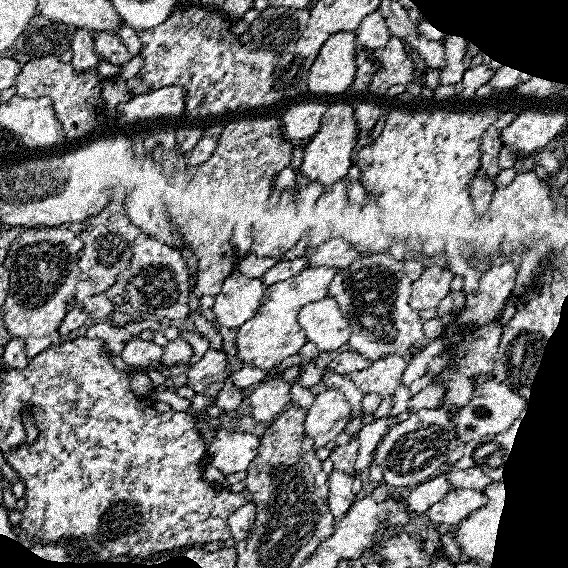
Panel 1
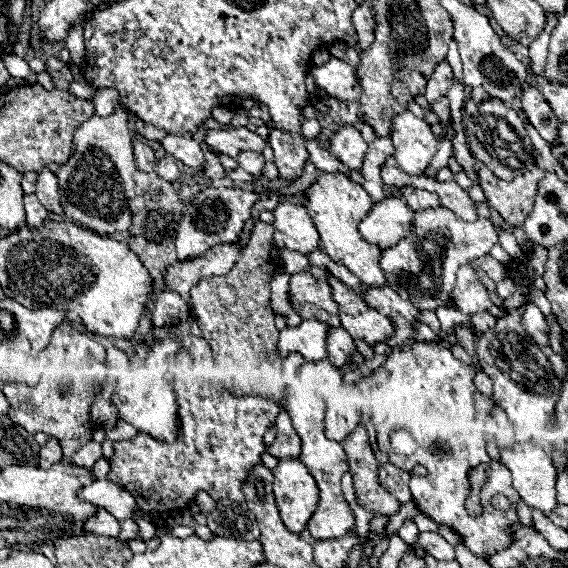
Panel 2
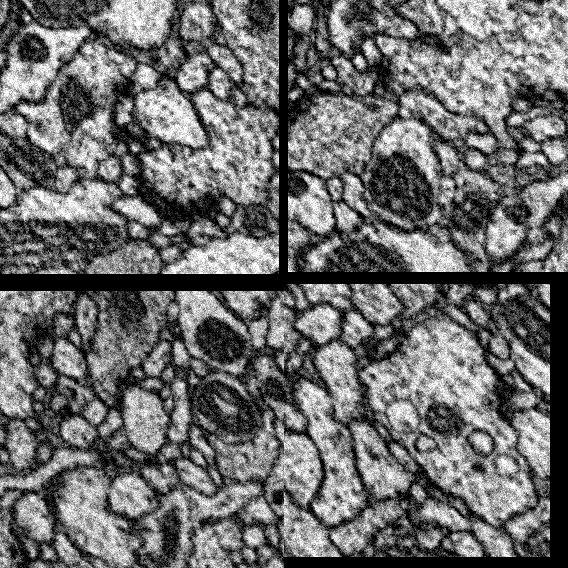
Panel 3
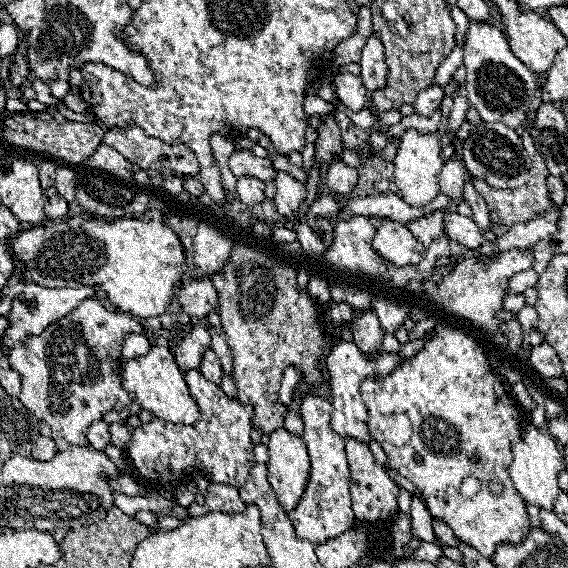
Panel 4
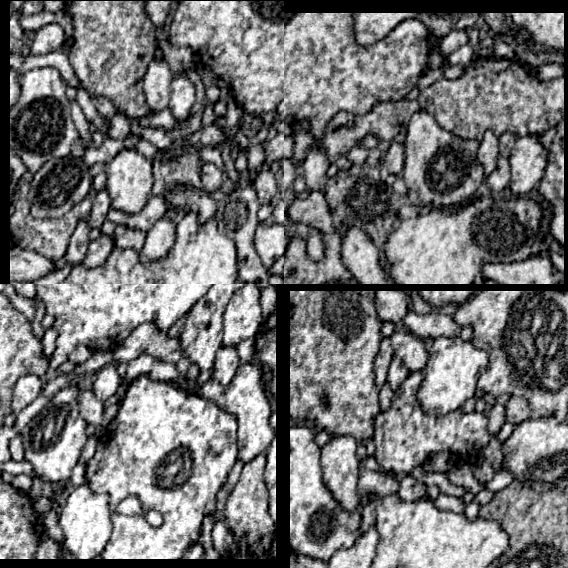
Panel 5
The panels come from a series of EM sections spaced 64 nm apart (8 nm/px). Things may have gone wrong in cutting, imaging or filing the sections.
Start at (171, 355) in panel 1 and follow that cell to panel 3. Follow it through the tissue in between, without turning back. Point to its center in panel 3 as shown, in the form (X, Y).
(557, 151)

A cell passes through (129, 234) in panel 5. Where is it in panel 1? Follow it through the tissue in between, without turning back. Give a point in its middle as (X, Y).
(345, 363)

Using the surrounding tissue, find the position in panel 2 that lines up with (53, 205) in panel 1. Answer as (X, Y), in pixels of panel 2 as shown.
(87, 252)

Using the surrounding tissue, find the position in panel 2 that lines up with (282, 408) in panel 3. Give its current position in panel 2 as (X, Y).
(554, 143)

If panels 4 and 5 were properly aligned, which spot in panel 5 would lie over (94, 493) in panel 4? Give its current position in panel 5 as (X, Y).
(537, 462)

